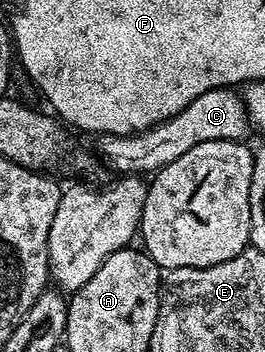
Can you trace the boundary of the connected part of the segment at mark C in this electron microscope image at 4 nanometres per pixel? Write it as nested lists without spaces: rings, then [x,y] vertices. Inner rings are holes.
[[[233,88],[204,91],[200,99],[192,99],[184,111],[172,115],[167,121],[153,125],[130,137],[121,137],[111,133],[97,138],[97,152],[103,162],[118,175],[153,175],[168,167],[172,159],[180,159],[184,151],[192,151],[196,143],[209,141],[242,141],[248,130],[246,107],[241,96]]]

